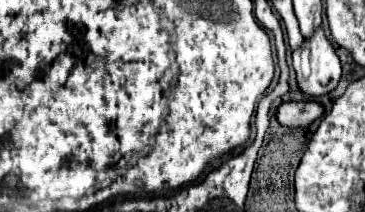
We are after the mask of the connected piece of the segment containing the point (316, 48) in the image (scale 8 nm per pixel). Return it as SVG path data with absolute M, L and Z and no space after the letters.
M322 26L314 36L306 38L300 48L292 52L298 86L308 96L322 96L336 88L342 66L332 42L326 38Z

